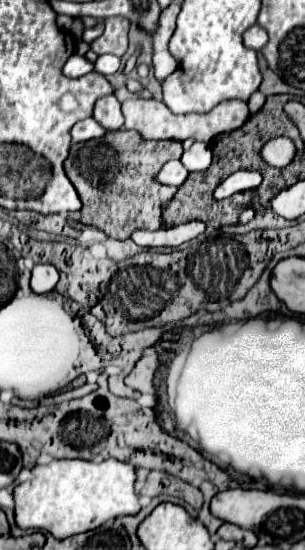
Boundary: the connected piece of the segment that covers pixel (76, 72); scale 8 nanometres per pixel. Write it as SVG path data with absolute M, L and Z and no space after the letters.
M81 55L69 57L67 63L65 63L65 67L63 67L63 73L65 73L67 77L71 77L71 79L83 77L83 75L87 75L87 73L91 73L91 71L93 71L93 63L89 63L89 61L87 61L85 57L81 57Z

